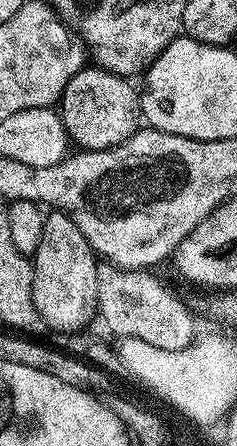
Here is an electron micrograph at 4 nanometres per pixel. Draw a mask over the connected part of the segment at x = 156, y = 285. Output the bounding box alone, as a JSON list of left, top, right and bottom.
[97,263,197,350]

